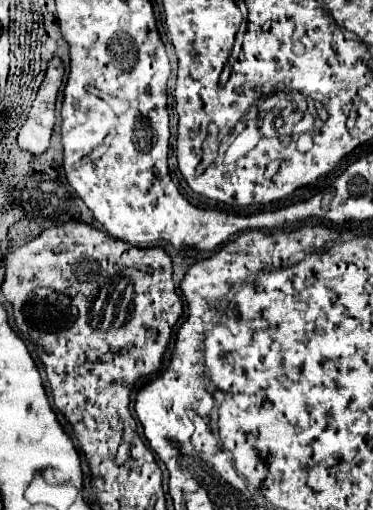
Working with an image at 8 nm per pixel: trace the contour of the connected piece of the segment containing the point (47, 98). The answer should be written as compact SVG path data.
M53 58L37 90L37 98L29 110L29 116L17 134L19 148L31 152L33 156L41 156L49 148L51 132L55 126L55 98L61 82L63 64L59 58Z

